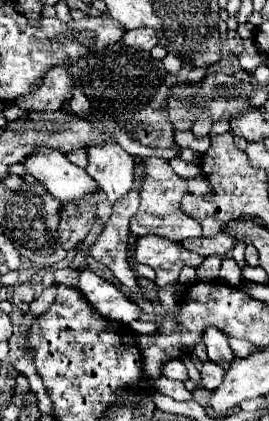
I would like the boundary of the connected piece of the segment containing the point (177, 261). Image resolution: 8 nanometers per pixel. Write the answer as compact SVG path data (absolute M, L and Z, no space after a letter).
M141 236L141 238L137 238L137 242L135 242L135 258L137 258L137 262L141 262L141 264L149 264L149 266L157 272L155 282L157 282L157 286L161 288L157 296L159 296L159 300L161 300L165 312L171 314L171 316L175 316L175 314L179 312L179 304L171 304L171 286L177 282L179 272L181 272L185 266L199 268L205 258L199 256L199 254L195 254L195 252L191 252L191 250L187 250L187 248L183 248L183 244L177 244L177 242L173 242L173 240L161 240L159 236Z

